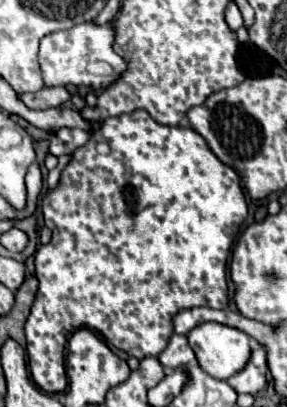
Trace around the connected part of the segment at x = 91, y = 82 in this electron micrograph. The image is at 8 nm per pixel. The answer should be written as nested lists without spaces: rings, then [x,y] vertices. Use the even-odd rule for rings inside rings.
[[[84,22],[78,24],[74,28],[68,30],[56,30],[48,36],[44,36],[40,40],[40,52],[38,52],[38,60],[40,60],[40,70],[42,70],[42,78],[44,78],[44,86],[86,86],[90,90],[104,90],[110,84],[114,84],[124,72],[126,72],[126,60],[122,60],[114,50],[114,22],[106,22],[106,24],[96,24],[96,22]],[[94,62],[106,62],[112,72],[104,74],[104,72],[92,72],[90,66]]]

